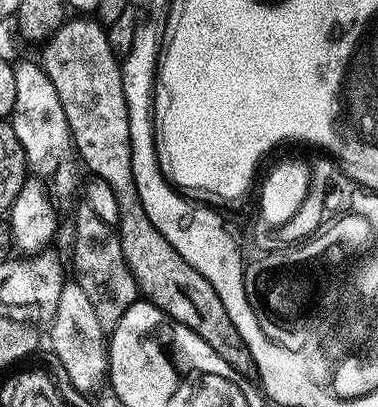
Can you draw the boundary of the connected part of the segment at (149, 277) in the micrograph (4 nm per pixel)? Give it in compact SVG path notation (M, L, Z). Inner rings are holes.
M70 18L50 35L43 48L46 49L42 52L40 63L56 88L60 106L64 106L73 151L81 163L82 160L86 163L90 174L108 182L108 186L112 186L112 194L116 194L116 231L122 241L124 262L128 262L128 270L132 270L132 278L136 278L141 299L150 301L174 323L188 326L188 330L204 338L204 342L208 342L208 346L212 346L212 350L216 350L216 354L220 354L220 358L238 372L253 373L254 363L229 321L216 290L212 290L209 282L192 270L192 266L188 266L176 250L172 250L138 202L130 161L130 123L122 64L108 42L106 28L94 18Z

